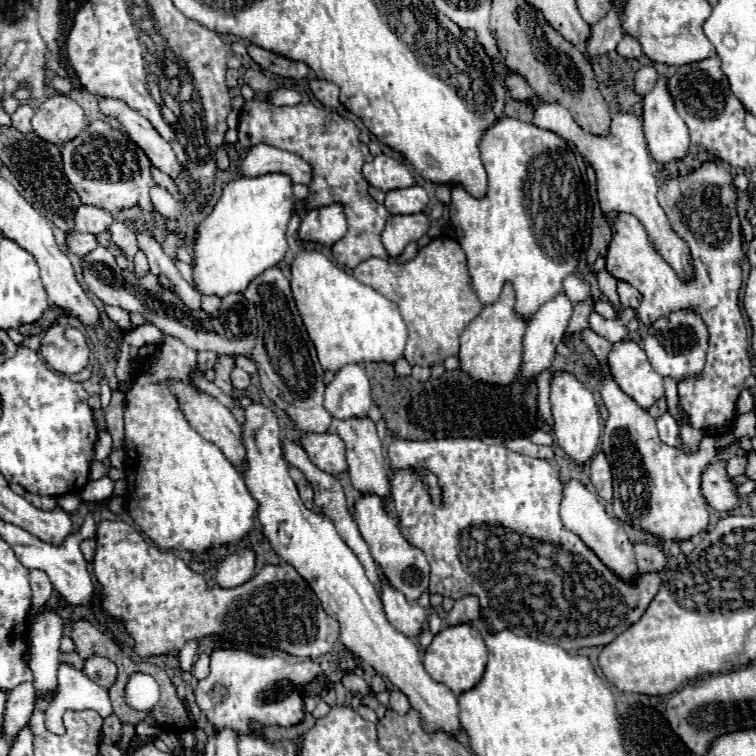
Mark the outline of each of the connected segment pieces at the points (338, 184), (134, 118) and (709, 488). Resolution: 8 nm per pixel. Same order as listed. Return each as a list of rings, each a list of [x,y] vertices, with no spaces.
[[[308,95],[302,103],[294,107],[274,107],[272,103],[246,101],[240,111],[238,137],[244,147],[254,147],[260,143],[280,147],[292,151],[296,155],[304,155],[312,169],[316,171],[310,183],[310,195],[306,199],[310,209],[322,207],[326,203],[346,203],[348,207],[348,233],[342,241],[338,241],[332,249],[336,261],[348,269],[354,269],[358,263],[370,257],[388,259],[388,251],[382,245],[382,231],[386,221],[392,217],[384,205],[378,205],[368,193],[368,181],[362,175],[362,165],[372,159],[366,145],[358,139],[356,121],[324,109],[316,107]]]
[[[98,97],[98,105],[100,105],[100,113],[120,123],[128,139],[146,153],[146,157],[152,161],[154,167],[168,173],[172,179],[182,175],[182,167],[180,163],[176,163],[176,155],[170,143],[166,143],[158,135],[158,131],[150,125],[146,117],[142,117],[126,101],[114,99],[114,97]]]
[[[716,461],[706,471],[702,473],[702,493],[708,501],[718,511],[730,511],[738,507],[738,493],[732,481],[728,479],[724,471],[724,461]]]

